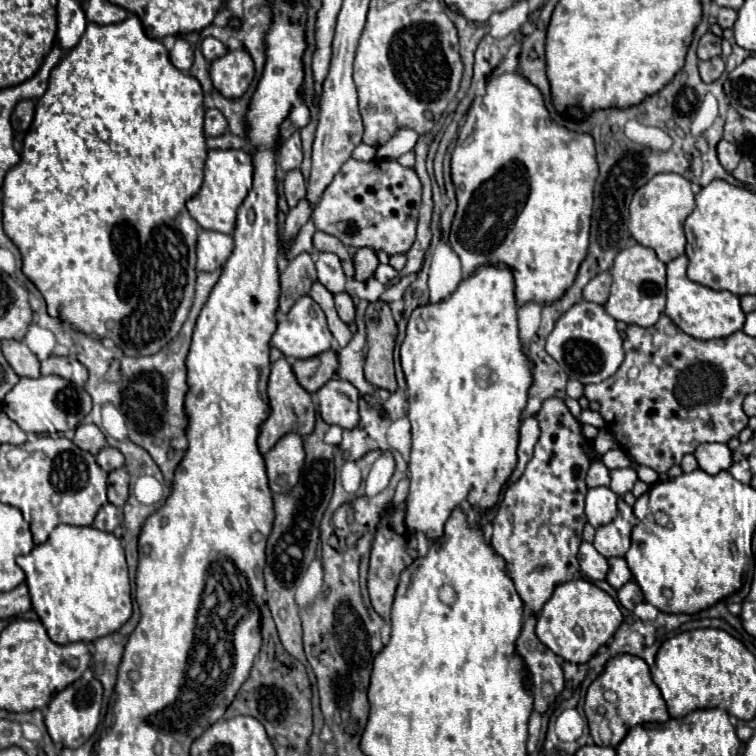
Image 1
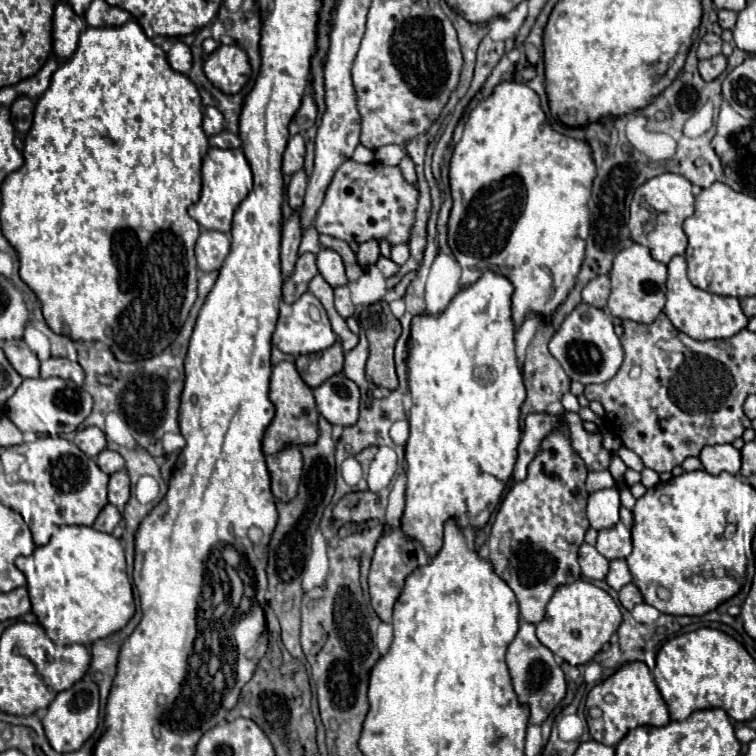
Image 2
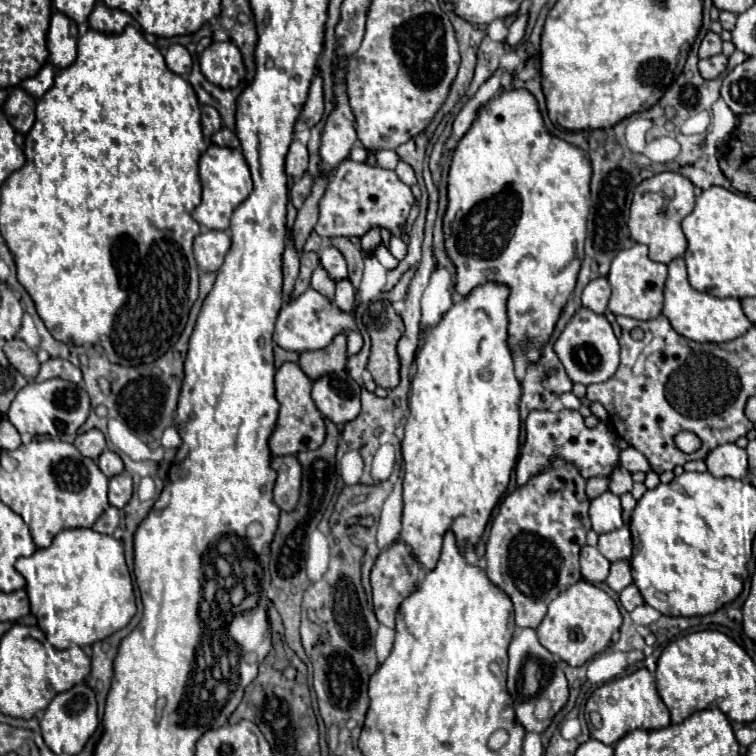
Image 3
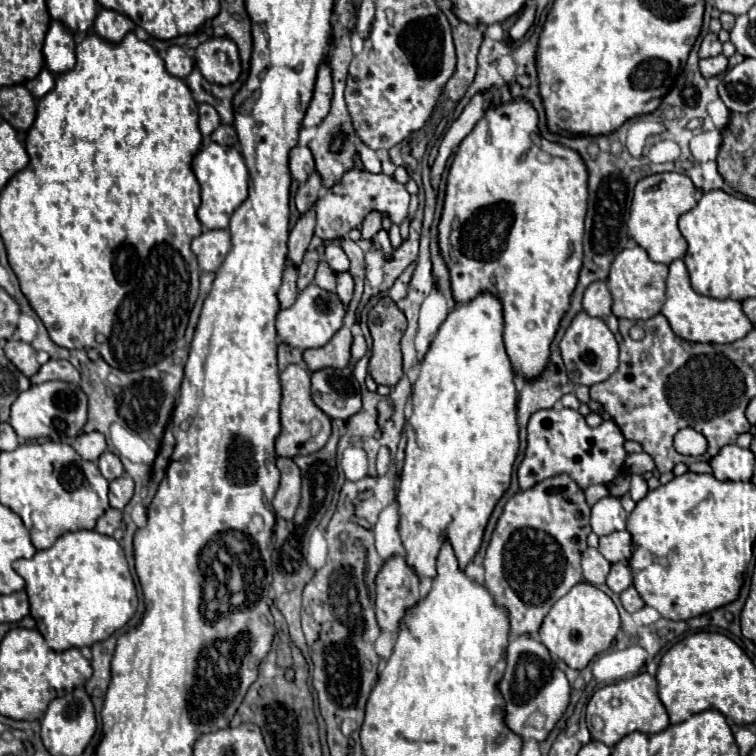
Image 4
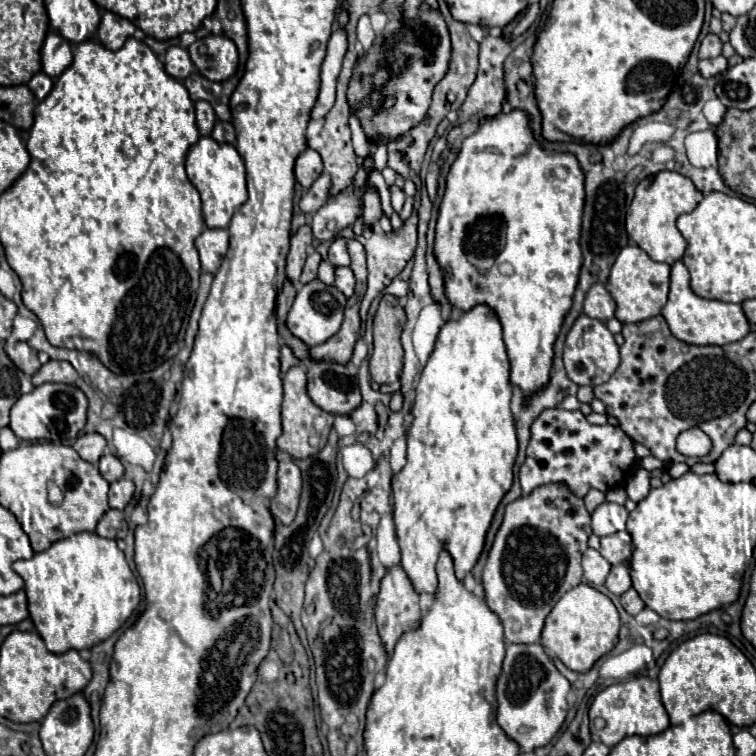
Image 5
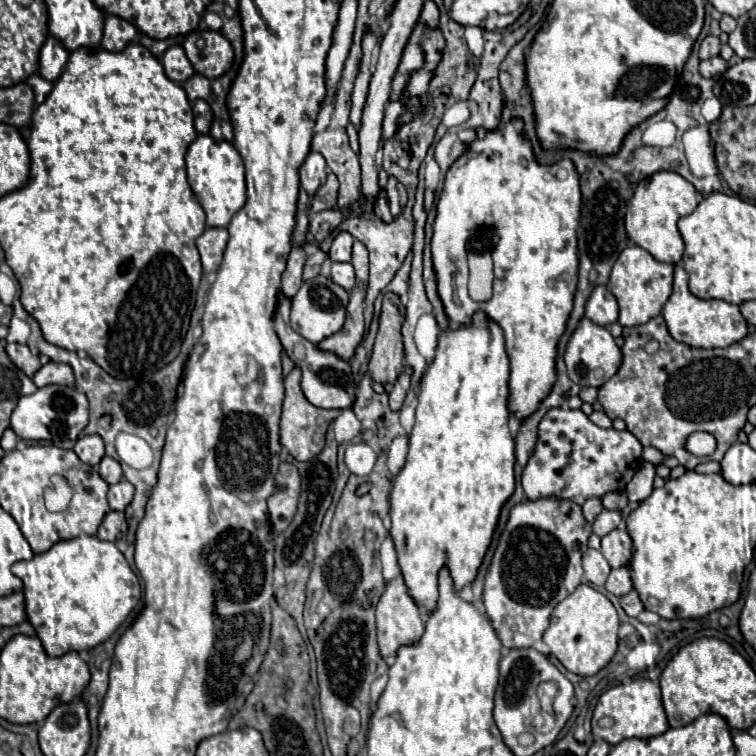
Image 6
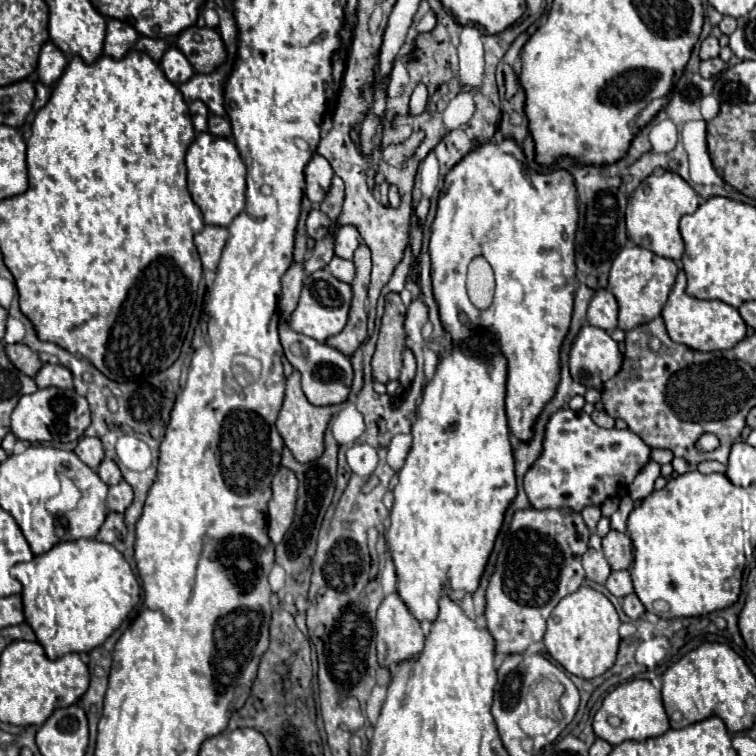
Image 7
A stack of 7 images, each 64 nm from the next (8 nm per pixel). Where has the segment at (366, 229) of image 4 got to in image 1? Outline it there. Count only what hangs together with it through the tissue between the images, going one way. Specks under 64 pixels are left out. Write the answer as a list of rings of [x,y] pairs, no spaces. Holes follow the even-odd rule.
[[[360,248],[354,256],[354,266],[356,266],[356,280],[368,280],[374,276],[376,266],[378,266],[378,256],[374,248]]]

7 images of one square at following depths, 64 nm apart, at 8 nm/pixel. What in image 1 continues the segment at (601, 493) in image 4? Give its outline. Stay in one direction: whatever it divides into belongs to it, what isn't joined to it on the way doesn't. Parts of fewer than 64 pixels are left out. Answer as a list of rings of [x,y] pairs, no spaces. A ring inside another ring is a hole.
[[[602,460],[592,462],[588,476],[586,476],[588,488],[598,488],[598,486],[608,486],[610,484],[610,470],[602,464]]]

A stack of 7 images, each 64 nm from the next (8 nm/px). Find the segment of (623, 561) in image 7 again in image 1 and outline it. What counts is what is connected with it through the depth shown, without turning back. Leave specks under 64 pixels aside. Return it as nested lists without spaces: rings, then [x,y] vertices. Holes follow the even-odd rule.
[[[620,498],[616,520],[596,530],[594,548],[606,558],[626,556],[631,545],[631,532],[634,524],[636,524],[636,518],[634,518],[632,507]]]

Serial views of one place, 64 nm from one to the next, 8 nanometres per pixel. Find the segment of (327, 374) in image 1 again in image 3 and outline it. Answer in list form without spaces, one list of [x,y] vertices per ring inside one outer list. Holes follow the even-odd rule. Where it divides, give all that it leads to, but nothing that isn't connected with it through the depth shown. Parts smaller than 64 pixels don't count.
[[[340,332],[328,348],[316,350],[316,352],[302,352],[300,354],[300,368],[308,374],[308,378],[316,380],[328,372],[342,372],[348,362],[346,354],[348,338],[344,332]]]

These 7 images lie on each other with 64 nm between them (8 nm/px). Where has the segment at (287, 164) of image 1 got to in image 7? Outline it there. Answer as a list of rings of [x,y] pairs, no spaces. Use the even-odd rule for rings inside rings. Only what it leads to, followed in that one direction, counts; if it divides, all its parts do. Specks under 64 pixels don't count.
[[[314,154],[306,166],[306,196],[312,204],[320,204],[320,200],[324,200],[332,184],[332,176],[334,172],[328,160],[324,160],[320,154]]]

